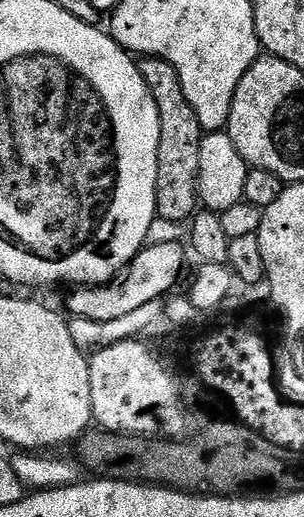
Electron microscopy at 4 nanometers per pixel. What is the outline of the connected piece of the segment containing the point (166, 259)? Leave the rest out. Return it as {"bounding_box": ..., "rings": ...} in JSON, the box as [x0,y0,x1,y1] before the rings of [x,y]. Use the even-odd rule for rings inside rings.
{"bounding_box":[65,239,186,323],"rings":[[[175,239],[164,244],[143,246],[141,252],[137,253],[112,281],[106,281],[102,285],[71,288],[67,292],[70,294],[66,297],[65,312],[71,318],[83,317],[85,320],[95,320],[96,323],[107,323],[139,309],[152,300],[161,300],[177,283],[184,267],[186,249],[179,243],[180,241]]]}

